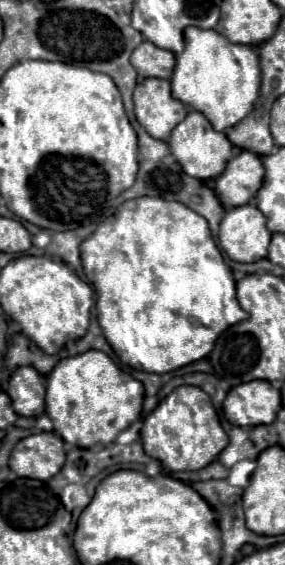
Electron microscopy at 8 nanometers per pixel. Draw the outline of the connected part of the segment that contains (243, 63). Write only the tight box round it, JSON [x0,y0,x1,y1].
[171,29,261,131]

